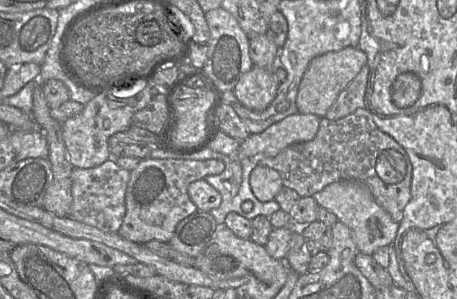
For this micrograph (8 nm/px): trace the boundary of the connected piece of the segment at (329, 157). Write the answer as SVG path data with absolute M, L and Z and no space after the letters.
M359 108L353 113L337 119L322 117L316 136L305 142L294 143L273 157L254 157L257 165L263 165L278 171L283 186L295 190L301 197L312 196L327 185L340 180L357 180L370 189L375 201L400 223L404 209L411 198L412 164L407 152L391 136L381 131L375 124L367 108Z

